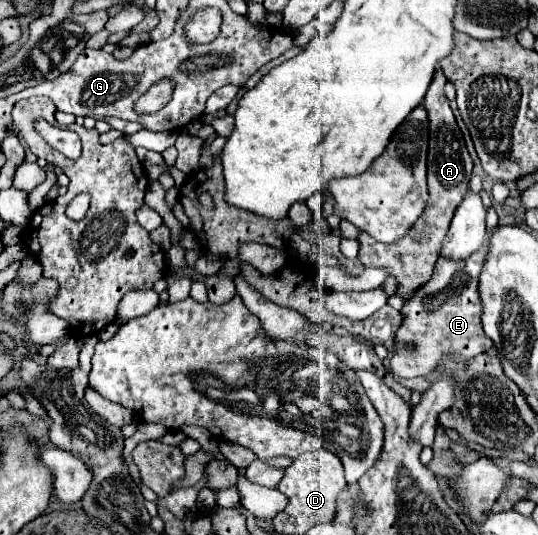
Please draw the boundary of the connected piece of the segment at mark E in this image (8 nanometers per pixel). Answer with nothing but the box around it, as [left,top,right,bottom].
[392,245,492,377]

